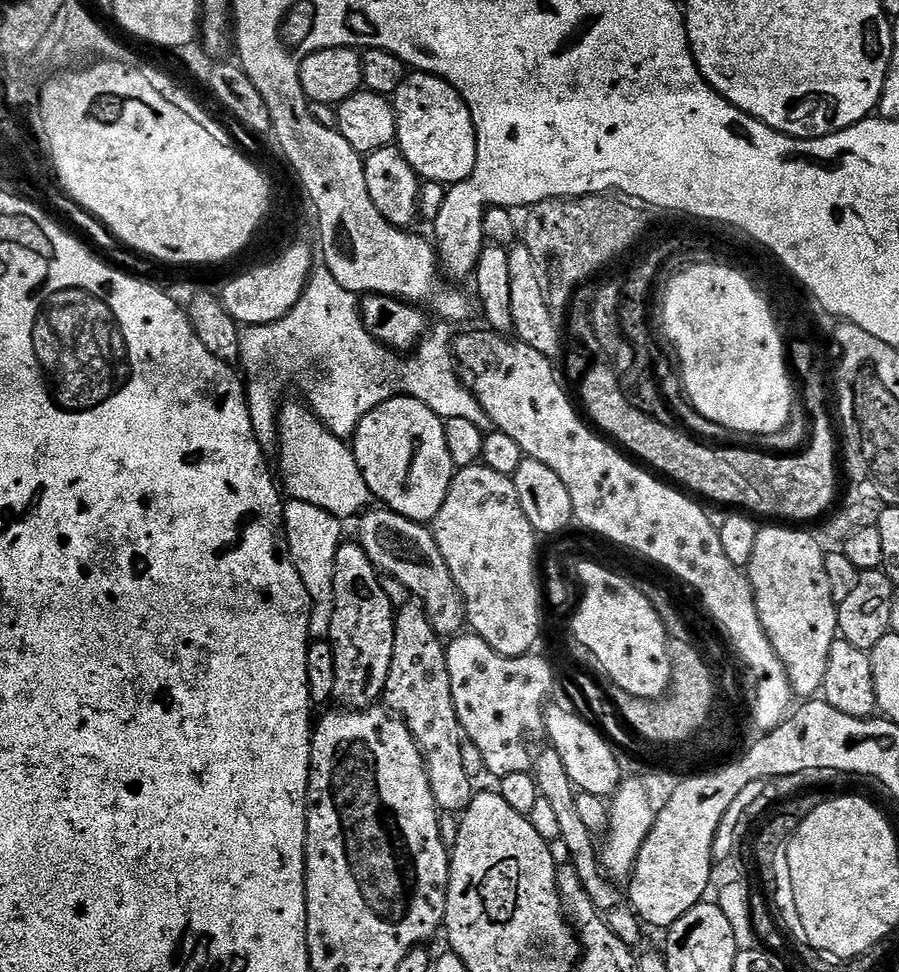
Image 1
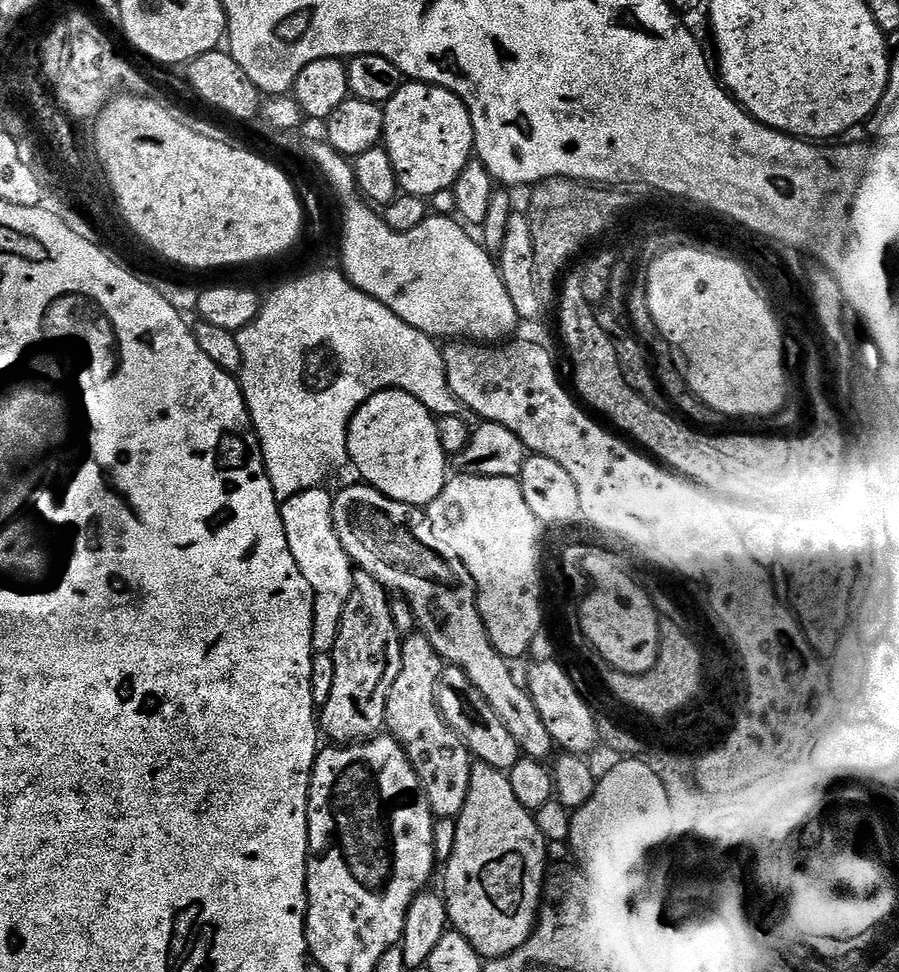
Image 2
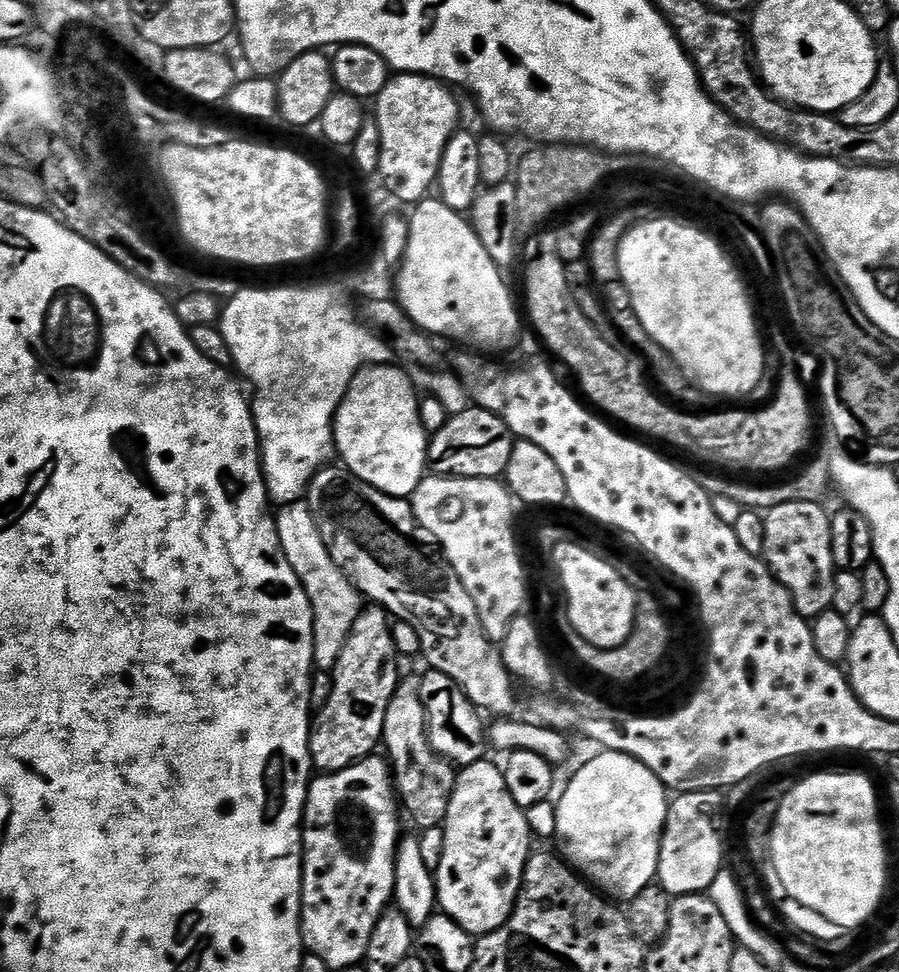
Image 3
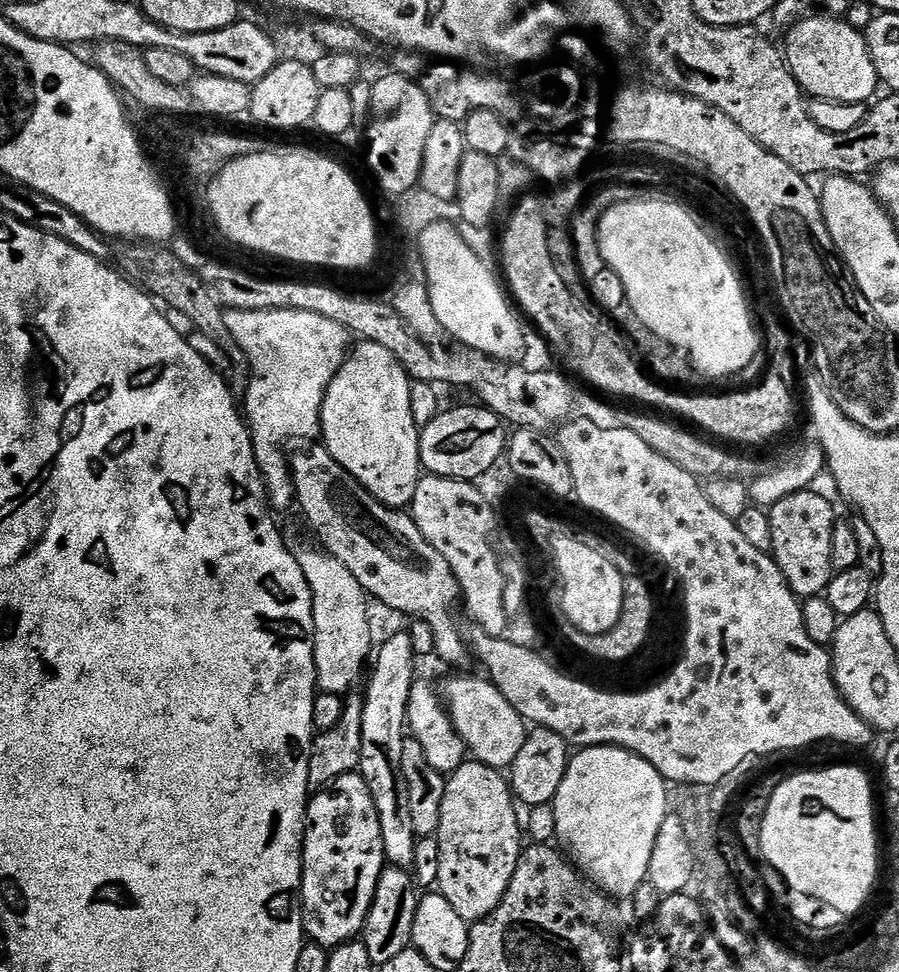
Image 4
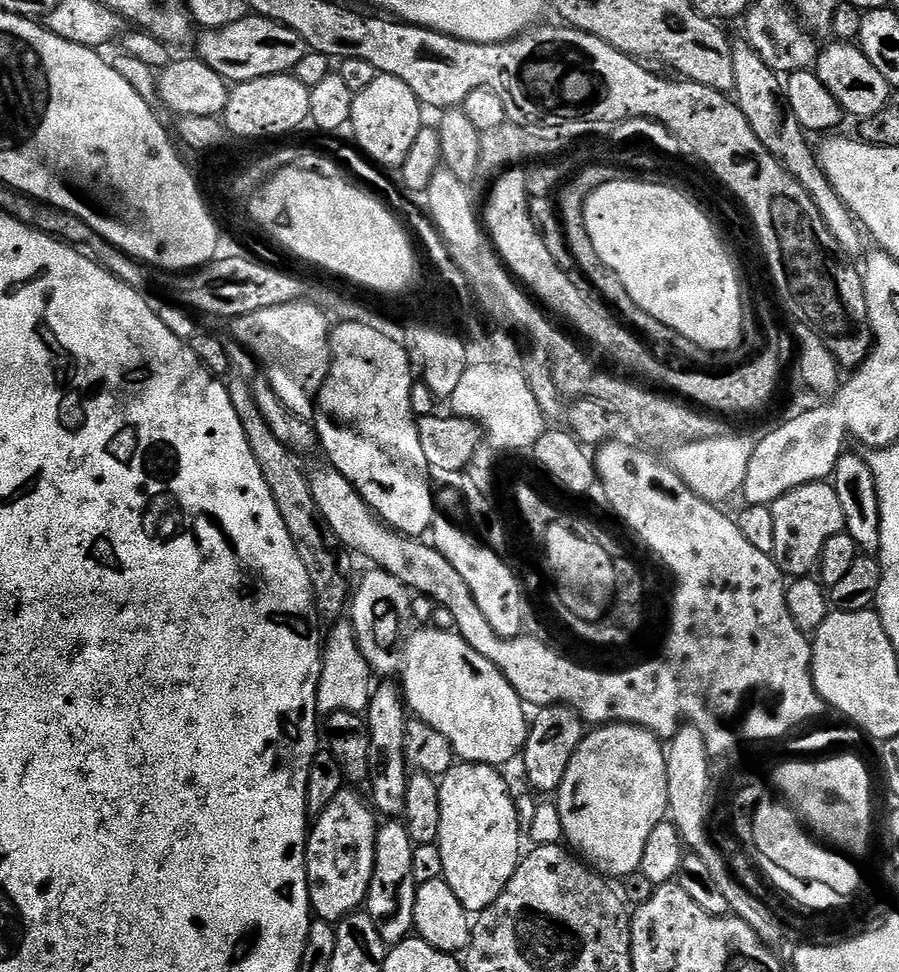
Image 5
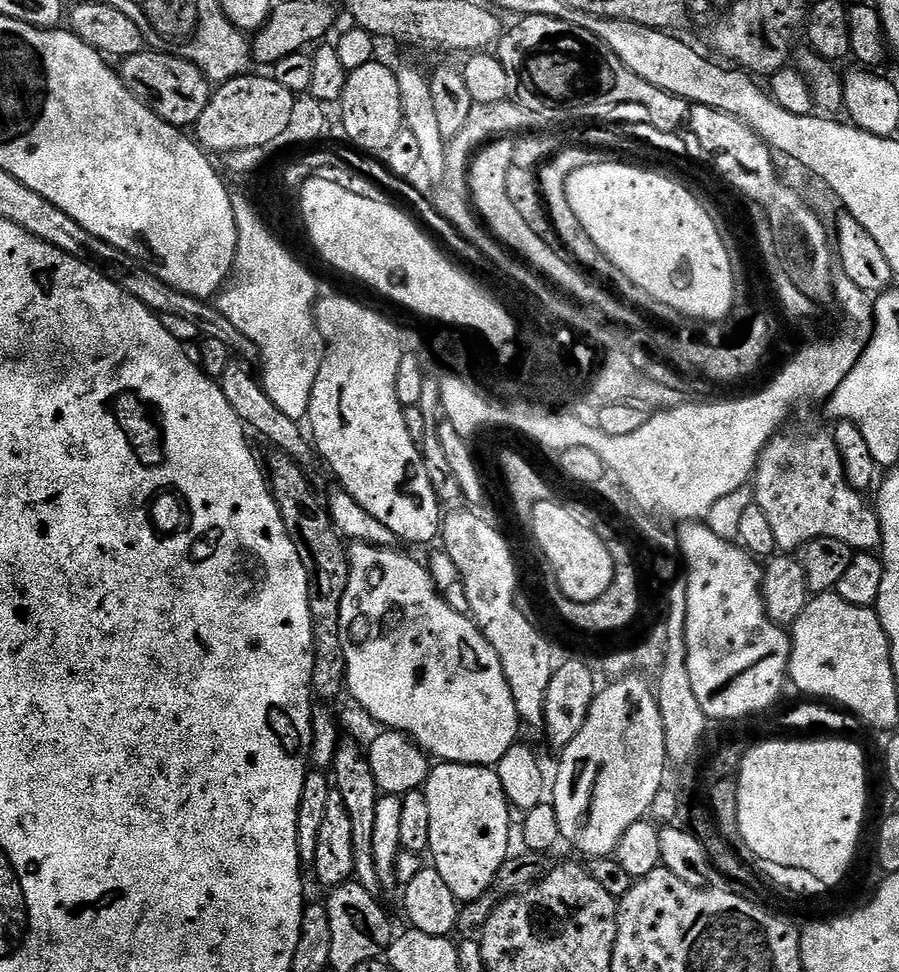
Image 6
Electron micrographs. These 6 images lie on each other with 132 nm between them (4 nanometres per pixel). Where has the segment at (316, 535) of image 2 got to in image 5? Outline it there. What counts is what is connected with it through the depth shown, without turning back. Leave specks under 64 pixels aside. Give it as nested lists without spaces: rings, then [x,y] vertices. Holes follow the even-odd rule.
[[[340,618],[328,632],[328,640],[322,644],[322,663],[320,679],[316,682],[316,707],[321,713],[368,711],[368,700],[374,691],[374,673],[366,662],[362,650],[356,641],[351,619]]]

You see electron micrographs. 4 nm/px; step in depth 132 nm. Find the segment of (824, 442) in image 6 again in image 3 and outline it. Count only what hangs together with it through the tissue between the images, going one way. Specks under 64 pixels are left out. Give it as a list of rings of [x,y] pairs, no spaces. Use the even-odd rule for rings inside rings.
[[[786,502],[763,513],[766,538],[762,559],[776,575],[776,581],[790,594],[794,610],[809,622],[832,606],[834,578],[838,571],[830,546],[832,518],[829,509],[824,507],[823,503]]]

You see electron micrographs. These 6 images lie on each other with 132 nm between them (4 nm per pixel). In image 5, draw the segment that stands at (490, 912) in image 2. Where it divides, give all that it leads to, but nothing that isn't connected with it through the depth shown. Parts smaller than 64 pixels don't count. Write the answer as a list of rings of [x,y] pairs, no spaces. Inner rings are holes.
[[[457,762],[438,780],[442,878],[469,914],[486,911],[500,897],[522,859],[522,816],[520,820],[511,790],[496,772],[499,771],[490,764]]]

